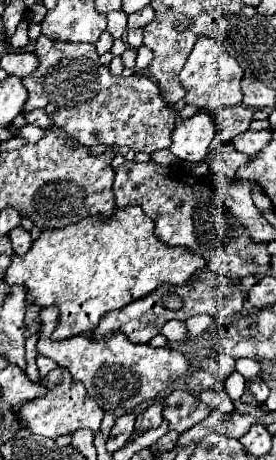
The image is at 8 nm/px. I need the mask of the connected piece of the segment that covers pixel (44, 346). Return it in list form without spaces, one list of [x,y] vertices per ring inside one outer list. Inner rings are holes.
[[[45,306],[39,310],[41,332],[35,350],[41,356],[51,358],[57,366],[71,372],[73,380],[85,384],[89,396],[103,410],[133,410],[135,406],[157,398],[171,382],[185,376],[189,372],[189,362],[179,350],[173,348],[153,348],[149,344],[133,344],[121,332],[113,332],[105,338],[93,338],[93,334],[73,336],[61,342],[51,340],[53,330],[57,328],[59,310],[57,306]]]

